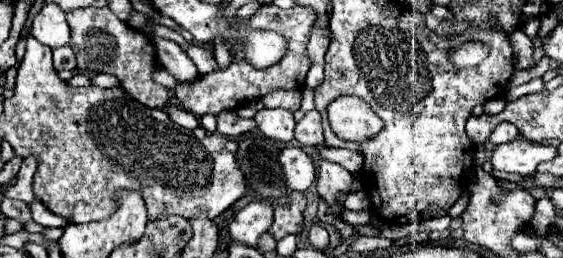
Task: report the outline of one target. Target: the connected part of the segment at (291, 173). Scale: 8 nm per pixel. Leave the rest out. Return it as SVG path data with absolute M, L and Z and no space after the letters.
M295 146L283 148L279 162L283 166L283 174L285 174L289 190L305 192L313 184L315 166L313 166L311 158L301 148L295 148Z

